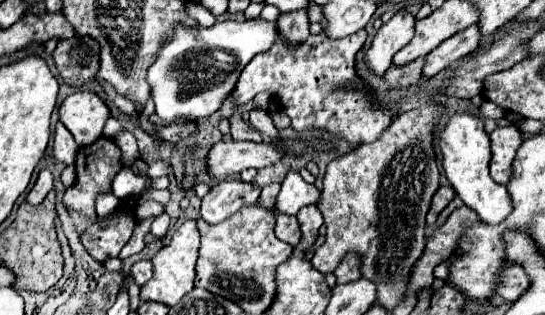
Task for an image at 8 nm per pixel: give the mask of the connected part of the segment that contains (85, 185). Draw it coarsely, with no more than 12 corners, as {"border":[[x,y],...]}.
{"border":[[99,138],[79,150],[77,182],[63,204],[97,218],[97,194],[111,190],[121,150]]}

